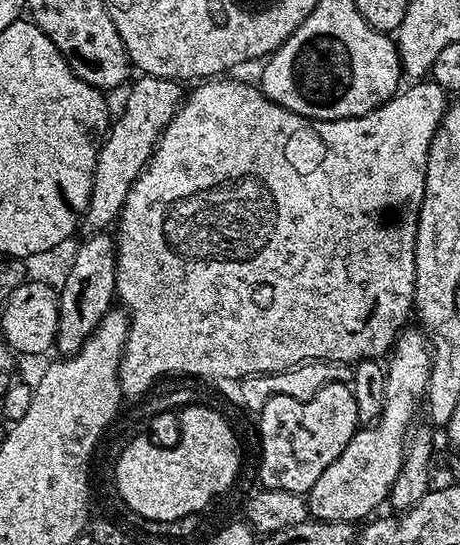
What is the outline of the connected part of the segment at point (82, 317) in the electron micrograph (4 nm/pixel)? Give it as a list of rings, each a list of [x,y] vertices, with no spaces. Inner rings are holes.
[[[91,233],[76,249],[73,267],[65,285],[57,291],[59,297],[59,320],[55,347],[60,356],[76,354],[85,341],[99,327],[116,302],[115,294],[115,241],[107,233]]]

